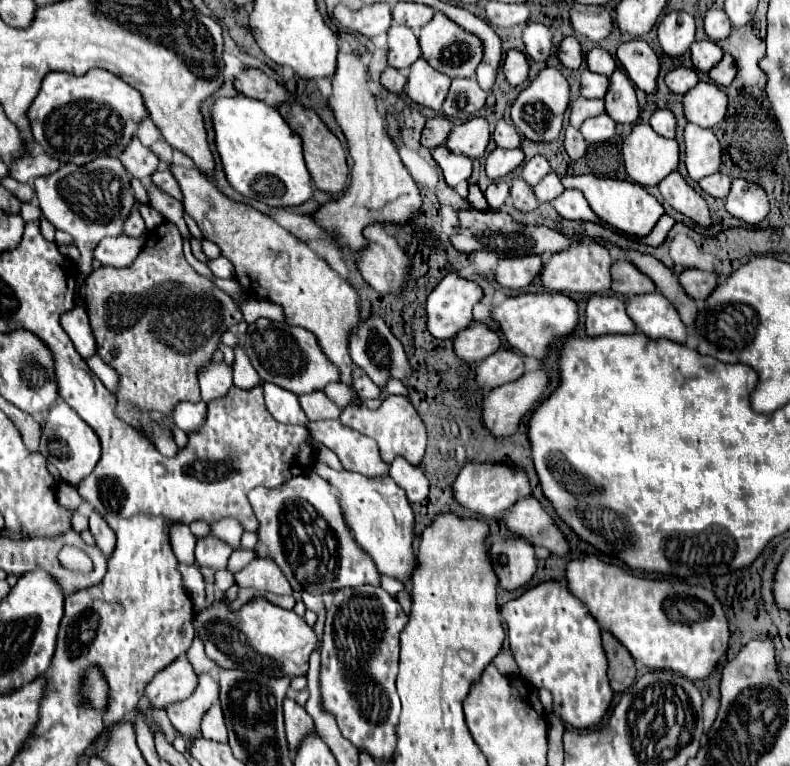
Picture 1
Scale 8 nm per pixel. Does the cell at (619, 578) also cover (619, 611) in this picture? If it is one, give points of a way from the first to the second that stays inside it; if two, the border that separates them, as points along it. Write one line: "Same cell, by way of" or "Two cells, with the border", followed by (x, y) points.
Same cell, by way of (623, 595)

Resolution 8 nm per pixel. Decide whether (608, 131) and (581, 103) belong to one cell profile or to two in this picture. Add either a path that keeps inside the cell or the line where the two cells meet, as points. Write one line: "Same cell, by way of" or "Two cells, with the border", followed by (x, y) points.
Two cells, with the border (580, 128), (580, 126), (587, 119), (590, 119), (591, 117), (596, 117), (597, 115), (602, 115), (606, 112)

